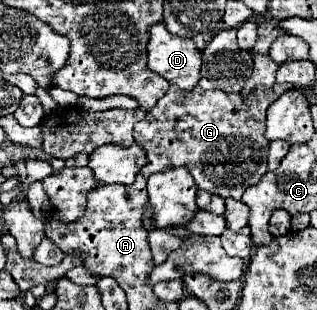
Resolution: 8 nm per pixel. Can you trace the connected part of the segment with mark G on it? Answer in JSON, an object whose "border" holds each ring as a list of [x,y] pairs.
{"border":[[[274,83],[274,89],[256,89],[254,93],[250,93],[250,97],[242,97],[242,93],[204,91],[202,87],[182,91],[176,85],[170,85],[166,95],[146,113],[142,121],[138,121],[138,125],[134,125],[134,141],[146,151],[146,165],[140,169],[140,175],[148,179],[150,175],[168,171],[172,167],[186,167],[194,177],[198,189],[224,199],[240,199],[242,193],[250,185],[256,185],[268,171],[270,141],[264,137],[266,109],[282,91],[286,91],[286,87]]]}

